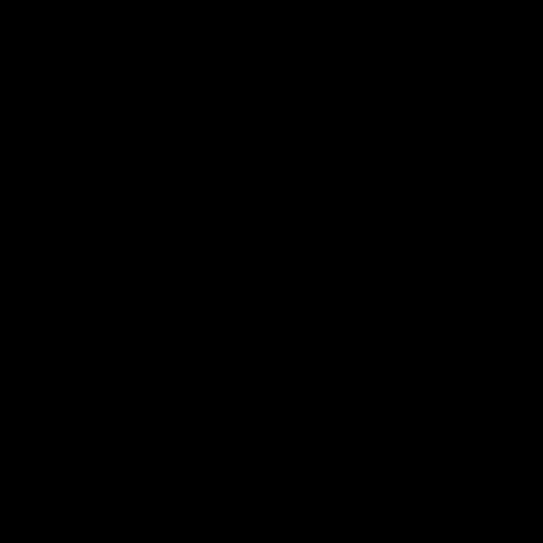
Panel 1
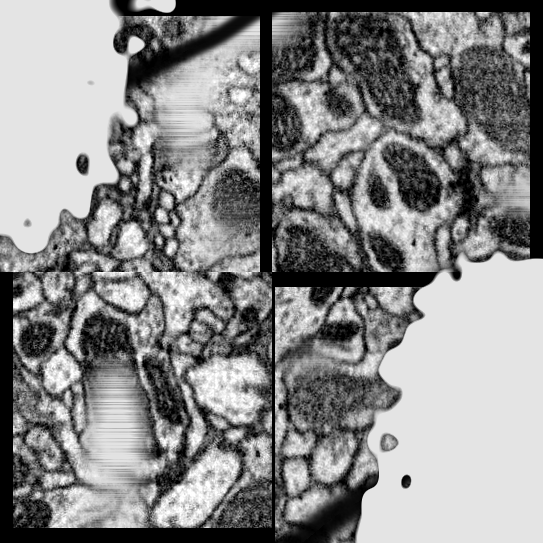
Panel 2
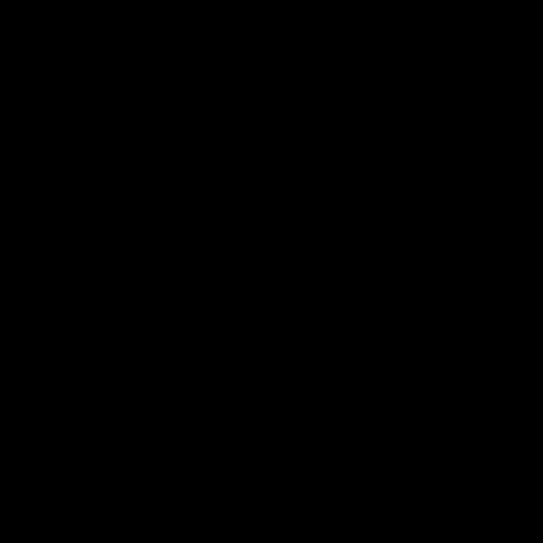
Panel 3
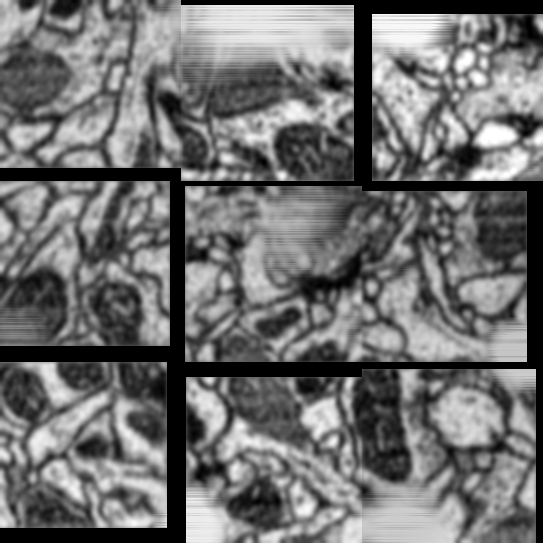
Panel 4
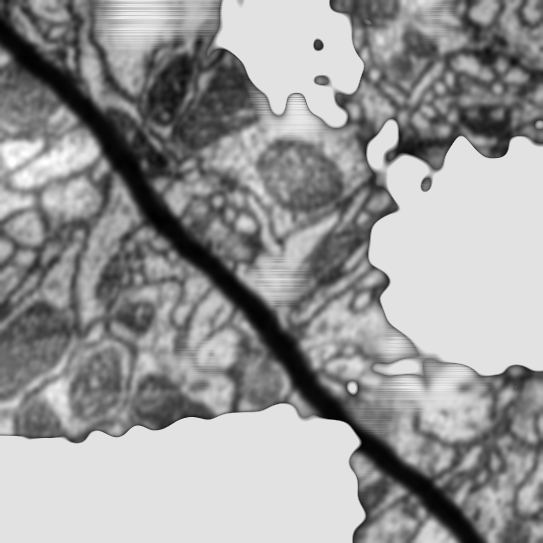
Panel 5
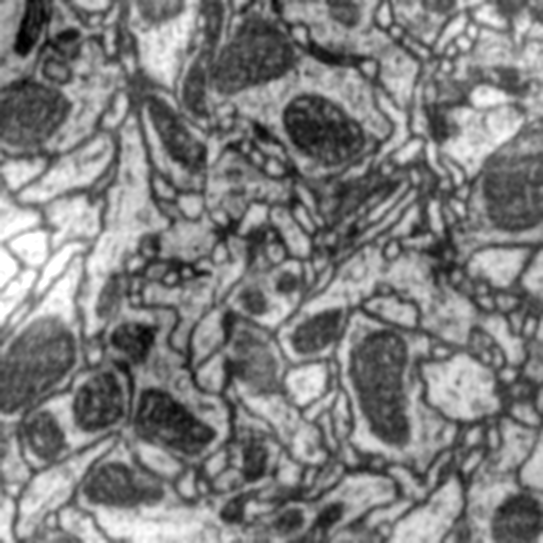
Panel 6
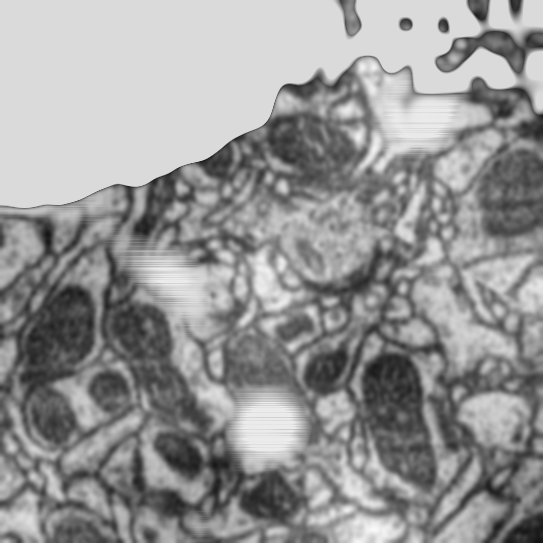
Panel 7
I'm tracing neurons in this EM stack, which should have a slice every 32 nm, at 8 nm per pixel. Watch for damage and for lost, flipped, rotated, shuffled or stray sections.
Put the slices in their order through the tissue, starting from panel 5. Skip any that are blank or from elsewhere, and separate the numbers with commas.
5, 6, 4, 7, 2

